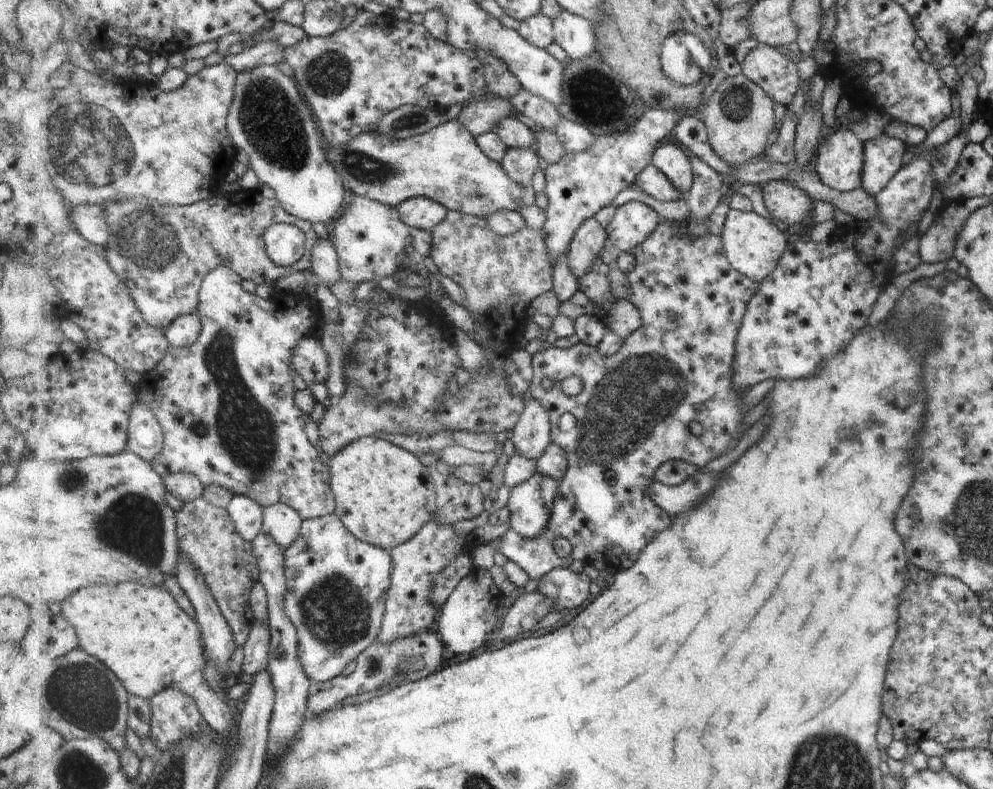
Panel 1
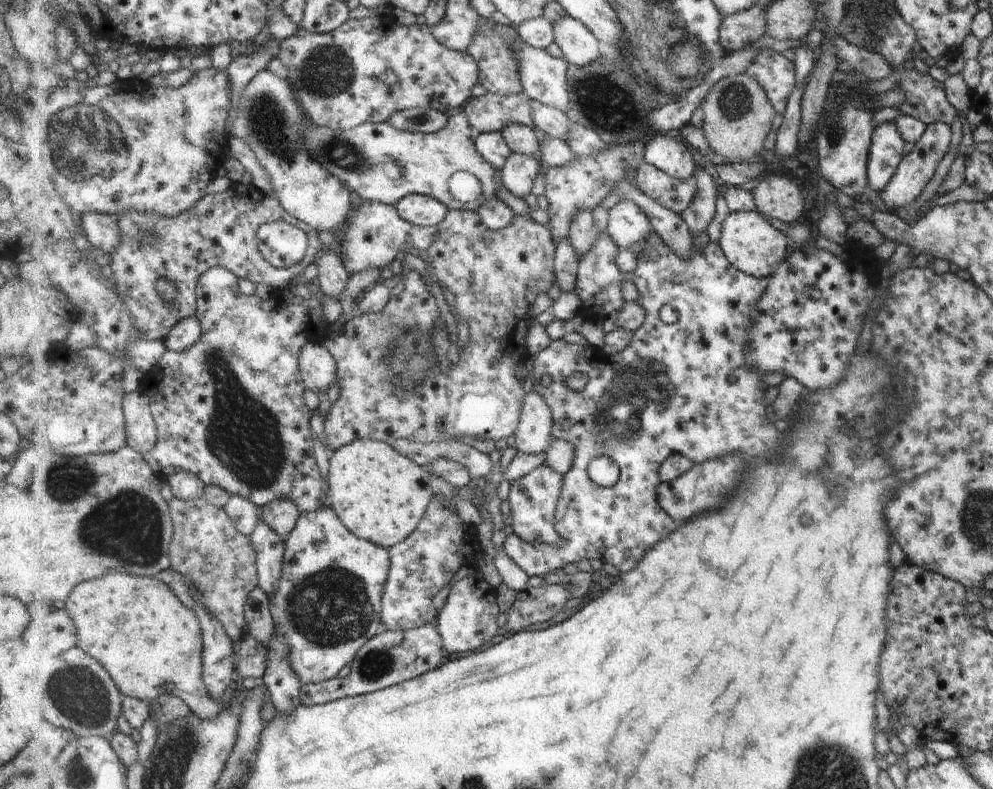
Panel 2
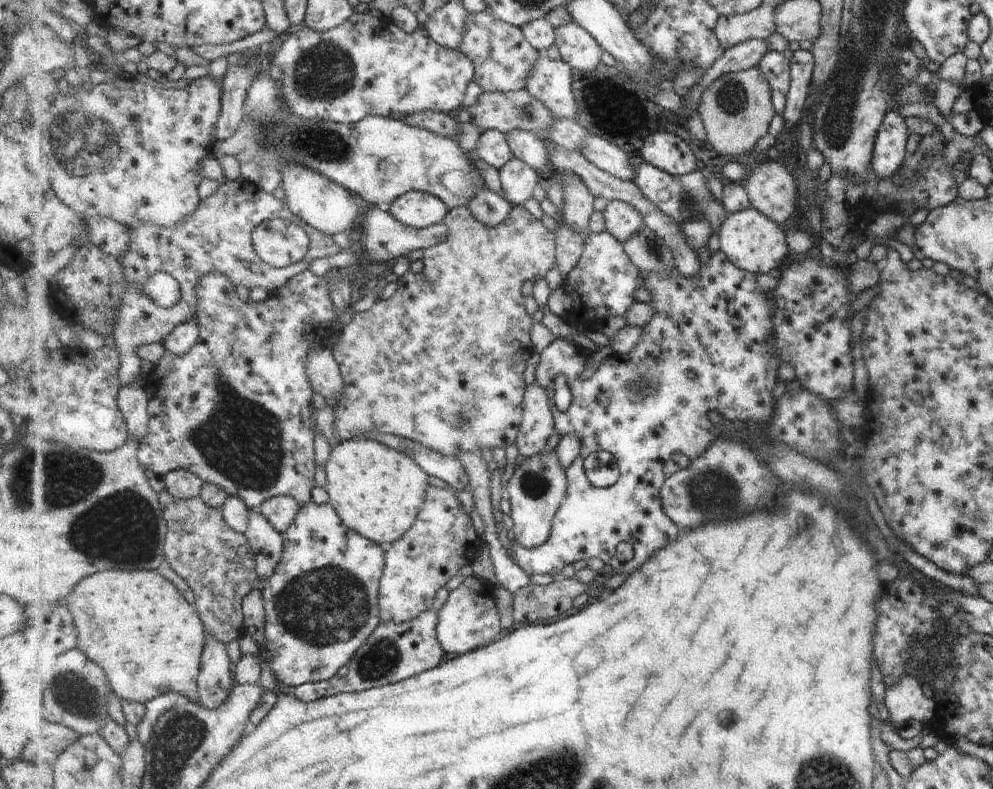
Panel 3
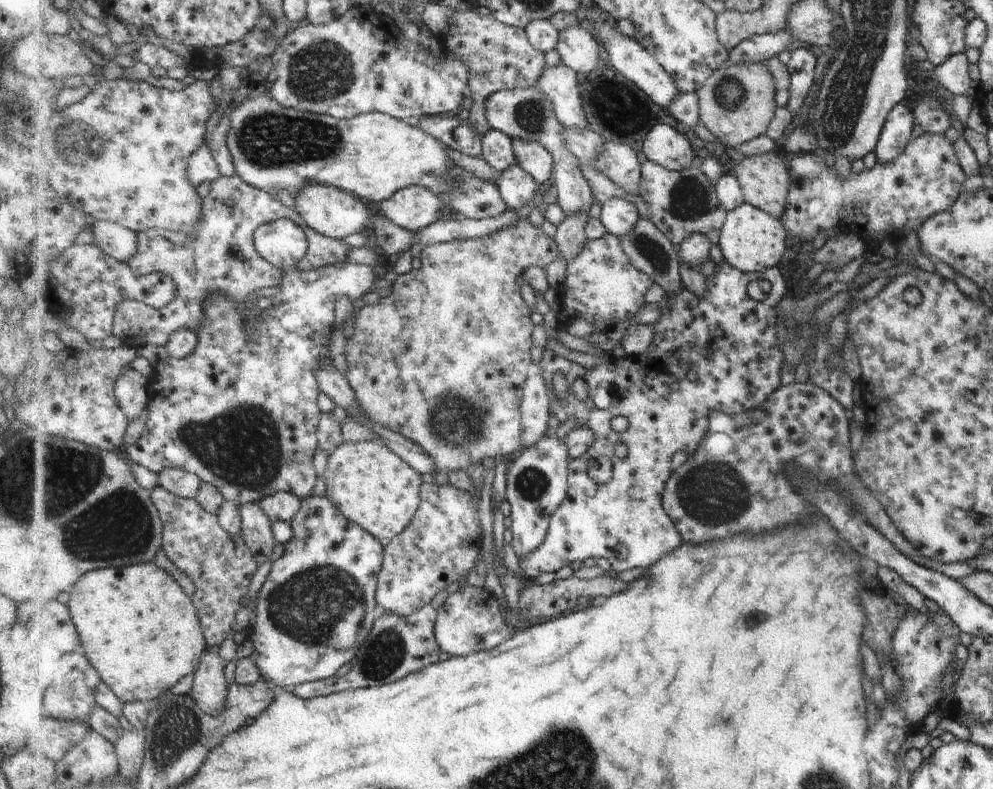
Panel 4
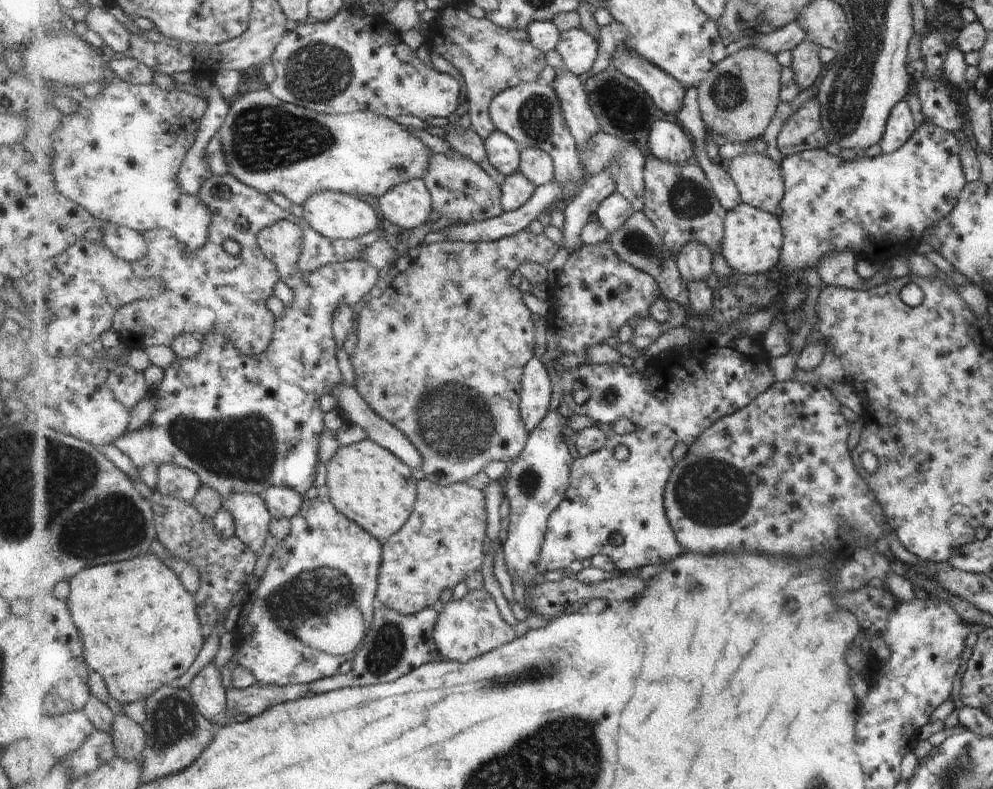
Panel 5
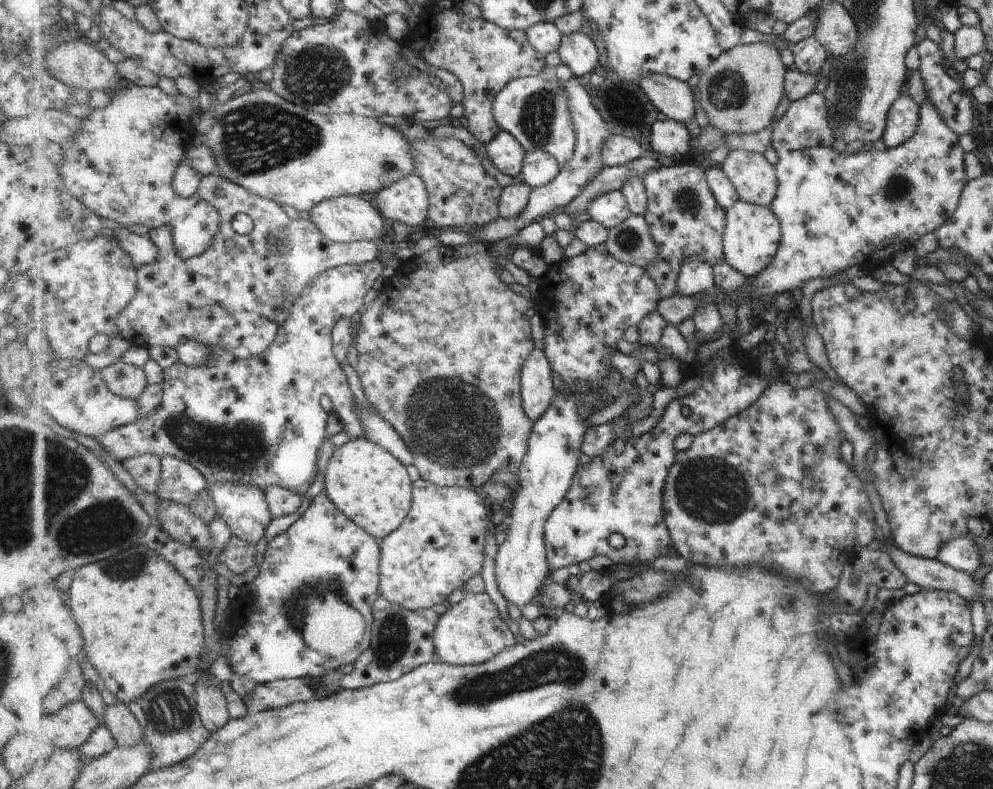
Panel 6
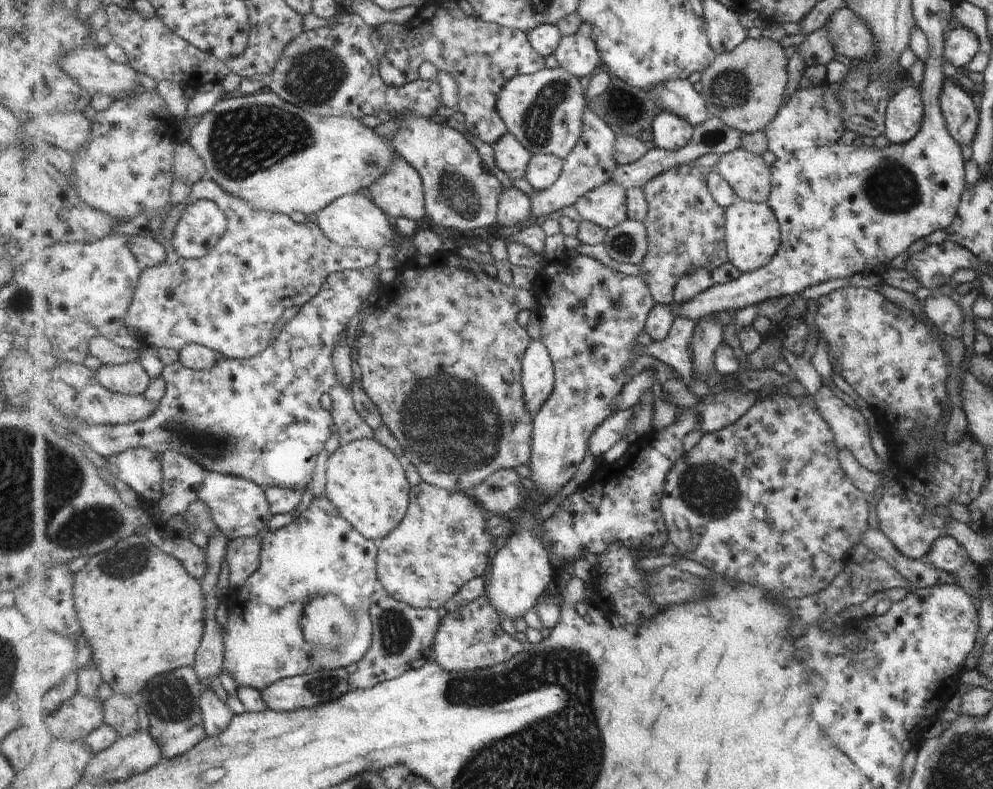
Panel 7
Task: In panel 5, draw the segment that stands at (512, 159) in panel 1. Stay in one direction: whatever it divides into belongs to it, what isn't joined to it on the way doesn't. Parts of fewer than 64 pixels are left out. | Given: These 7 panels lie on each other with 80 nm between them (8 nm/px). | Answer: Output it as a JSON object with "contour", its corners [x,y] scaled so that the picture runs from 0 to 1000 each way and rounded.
{"contour":[[[525,215],[514,221],[504,234],[509,267],[518,267],[529,261],[537,251],[540,237]]]}

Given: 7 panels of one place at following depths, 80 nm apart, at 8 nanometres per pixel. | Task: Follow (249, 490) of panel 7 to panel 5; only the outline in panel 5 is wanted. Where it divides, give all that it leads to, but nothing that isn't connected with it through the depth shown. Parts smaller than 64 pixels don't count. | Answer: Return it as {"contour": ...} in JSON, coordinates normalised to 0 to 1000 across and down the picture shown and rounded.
{"contour":[[[234,625],[224,635],[235,653],[238,678],[261,705],[271,682],[271,662],[275,657],[268,634],[260,626]]]}

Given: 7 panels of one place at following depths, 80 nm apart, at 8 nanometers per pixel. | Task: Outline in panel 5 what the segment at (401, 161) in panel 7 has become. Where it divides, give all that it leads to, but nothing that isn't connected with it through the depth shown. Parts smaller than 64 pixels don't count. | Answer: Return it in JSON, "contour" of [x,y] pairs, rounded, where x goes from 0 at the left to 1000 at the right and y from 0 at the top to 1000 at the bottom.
{"contour":[[[424,227],[410,229],[392,241],[381,252],[381,259],[389,285],[404,293],[426,286],[437,267],[435,243]]]}

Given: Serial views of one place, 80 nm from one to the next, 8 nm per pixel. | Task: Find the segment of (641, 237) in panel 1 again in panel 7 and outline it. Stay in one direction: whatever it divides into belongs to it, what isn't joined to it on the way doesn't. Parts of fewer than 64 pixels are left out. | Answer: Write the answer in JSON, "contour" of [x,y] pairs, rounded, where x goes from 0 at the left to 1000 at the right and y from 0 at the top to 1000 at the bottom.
{"contour":[[[615,228],[585,250],[578,262],[586,280],[595,280],[611,292],[632,278],[630,238]]]}

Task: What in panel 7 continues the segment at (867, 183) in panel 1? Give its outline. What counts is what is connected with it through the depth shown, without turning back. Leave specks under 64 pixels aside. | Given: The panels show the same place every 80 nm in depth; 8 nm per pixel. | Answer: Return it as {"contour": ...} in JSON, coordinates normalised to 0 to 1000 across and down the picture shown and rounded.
{"contour":[[[904,109],[890,143],[890,174],[895,183],[913,180],[925,165],[927,148],[926,119],[917,110]]]}

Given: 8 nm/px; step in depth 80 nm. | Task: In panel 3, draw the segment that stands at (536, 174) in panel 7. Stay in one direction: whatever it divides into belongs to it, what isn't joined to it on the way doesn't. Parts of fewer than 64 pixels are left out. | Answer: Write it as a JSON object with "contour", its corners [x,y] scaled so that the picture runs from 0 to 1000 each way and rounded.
{"contour":[[[519,165],[510,172],[518,199],[531,205],[548,229],[557,214],[553,184],[543,177],[537,167]]]}

